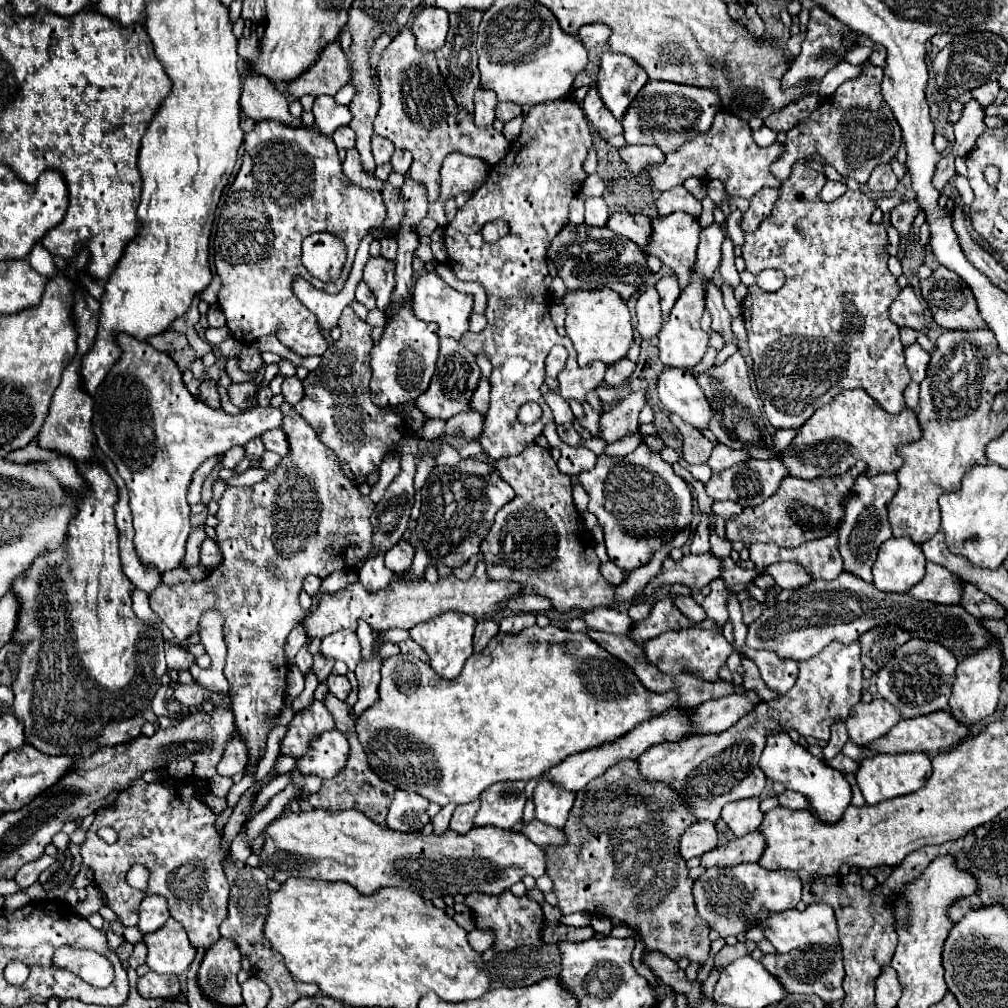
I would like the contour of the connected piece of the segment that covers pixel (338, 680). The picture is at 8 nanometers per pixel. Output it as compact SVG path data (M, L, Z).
M331 674L327 678L327 686L329 686L329 692L333 692L339 700L345 700L349 696L349 692L351 692L351 684L349 684L349 680L345 676Z

